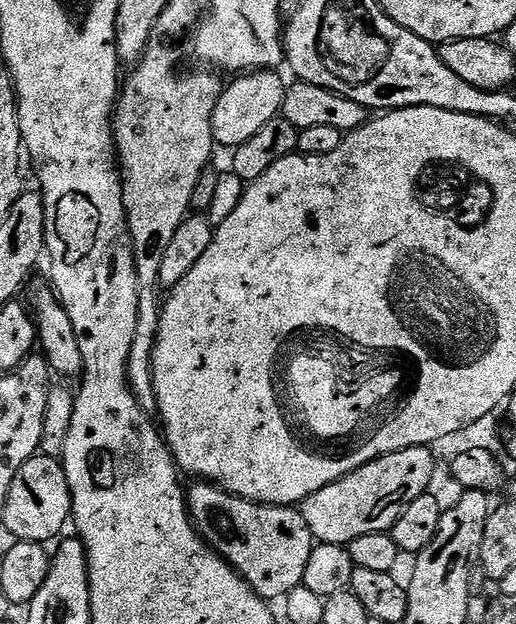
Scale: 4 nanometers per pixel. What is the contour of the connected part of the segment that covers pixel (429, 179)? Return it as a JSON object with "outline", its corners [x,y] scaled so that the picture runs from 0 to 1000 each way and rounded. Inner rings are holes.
{"outline":[[[831,256],[831,263],[816,263],[816,276],[800,282],[800,322],[824,346],[839,346],[839,353],[870,353],[878,365],[893,365],[893,372],[932,372],[948,353],[955,353],[955,338],[963,333],[963,301],[948,295],[948,287],[930,282],[903,256]]]}

